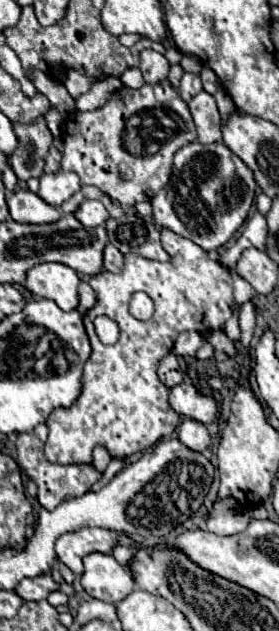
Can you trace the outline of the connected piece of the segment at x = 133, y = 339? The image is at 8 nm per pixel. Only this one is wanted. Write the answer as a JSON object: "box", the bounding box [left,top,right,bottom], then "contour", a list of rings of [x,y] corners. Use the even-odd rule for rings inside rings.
{"box":[45,228,235,465],"contour":[[[162,228],[160,231],[161,241],[169,244],[171,261],[159,263],[151,259],[143,259],[141,255],[125,255],[125,267],[121,273],[113,275],[109,271],[101,271],[89,279],[89,285],[95,291],[95,305],[83,315],[83,325],[87,331],[87,337],[91,341],[91,357],[85,363],[83,369],[83,387],[81,395],[69,409],[55,409],[47,417],[45,425],[49,427],[49,437],[45,443],[45,457],[51,463],[59,465],[69,465],[69,463],[91,463],[93,461],[93,449],[105,447],[113,459],[127,459],[135,453],[145,451],[147,447],[155,445],[163,437],[171,435],[179,423],[179,415],[171,409],[167,397],[169,389],[159,381],[157,377],[157,365],[159,361],[171,353],[173,343],[181,331],[197,331],[203,337],[209,337],[209,333],[219,331],[225,327],[225,321],[231,319],[235,301],[233,301],[233,285],[231,285],[231,275],[229,269],[223,267],[219,261],[209,259],[207,251],[203,251],[199,245],[193,241],[175,235],[173,231]],[[135,291],[145,291],[153,303],[155,303],[155,313],[149,321],[139,321],[129,313],[129,301]],[[97,315],[107,315],[113,321],[119,323],[121,327],[121,337],[115,345],[103,345],[93,329],[93,319]]]}

